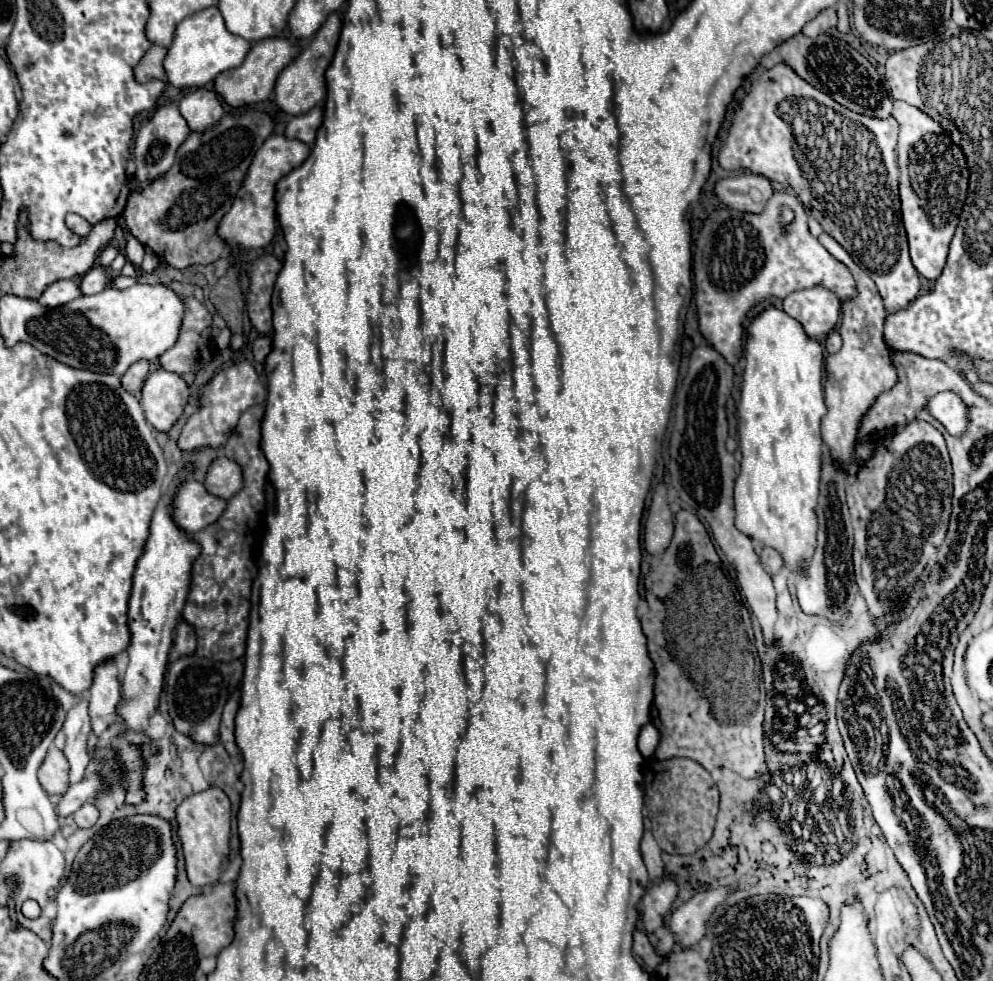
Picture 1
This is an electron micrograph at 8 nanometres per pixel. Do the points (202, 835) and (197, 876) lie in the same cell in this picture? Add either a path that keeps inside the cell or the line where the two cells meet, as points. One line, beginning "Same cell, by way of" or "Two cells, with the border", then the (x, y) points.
Same cell, by way of (198, 856)

